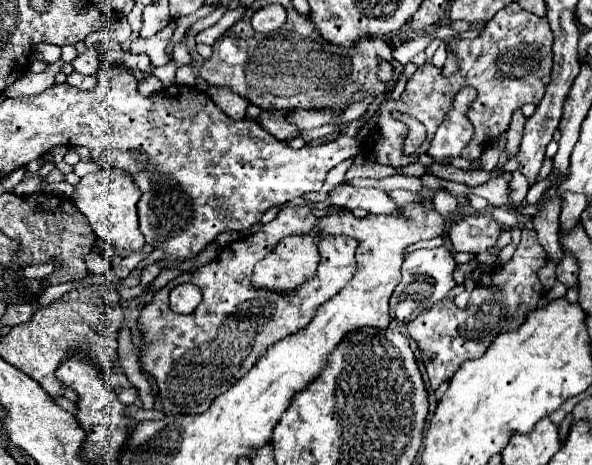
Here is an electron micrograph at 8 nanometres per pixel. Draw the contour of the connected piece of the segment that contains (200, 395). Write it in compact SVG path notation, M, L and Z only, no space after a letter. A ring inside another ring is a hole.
M287 206L273 222L261 226L259 232L225 246L207 266L193 274L181 274L161 288L141 310L139 328L145 344L141 346L141 364L157 380L163 410L169 414L205 412L219 394L229 390L255 366L257 358L261 358L269 346L299 332L299 328L303 330L313 320L317 308L353 278L357 246L357 238L323 234L319 230L319 218L311 208ZM297 234L319 236L317 248L321 262L315 278L303 282L291 294L255 288L251 284L255 264L261 262L267 252L275 250L279 240ZM183 282L195 284L203 292L201 304L191 314L175 314L169 308L169 288Z

